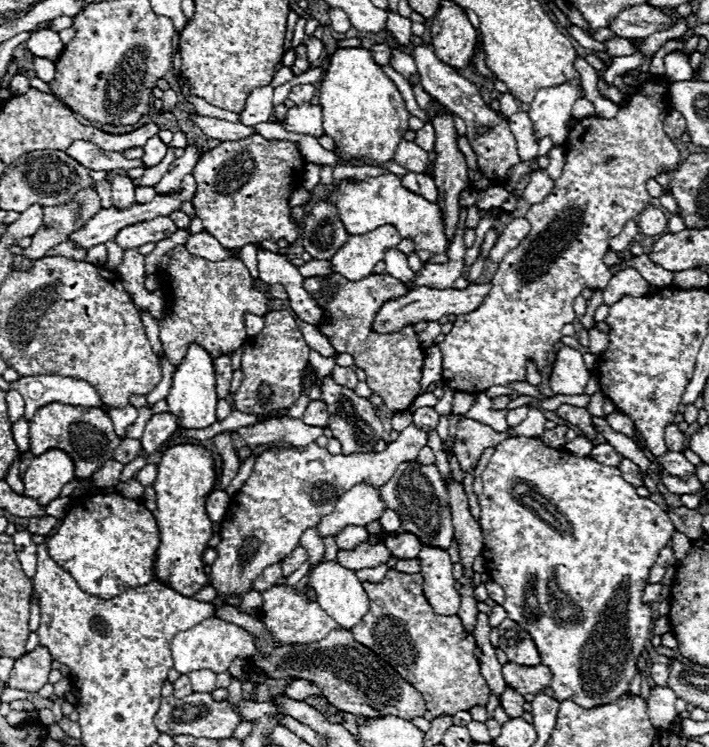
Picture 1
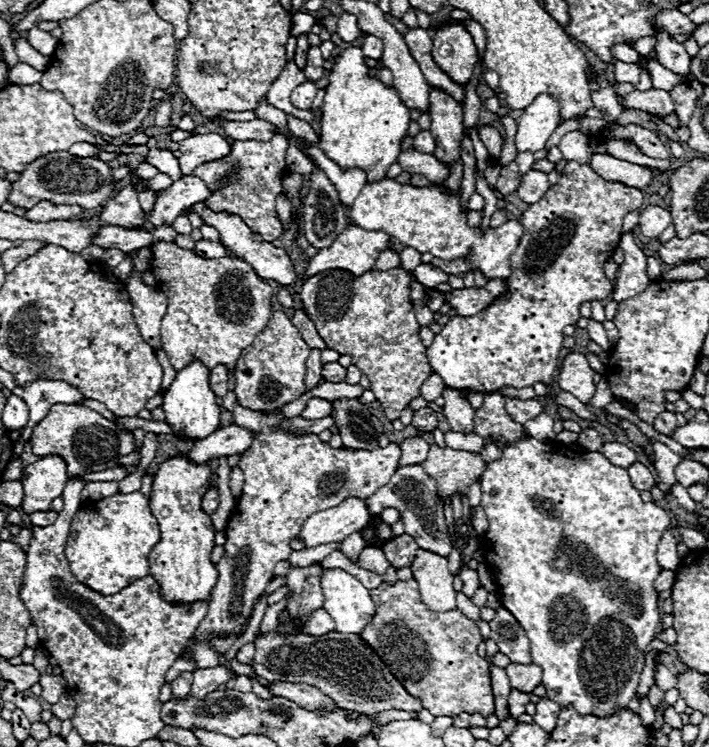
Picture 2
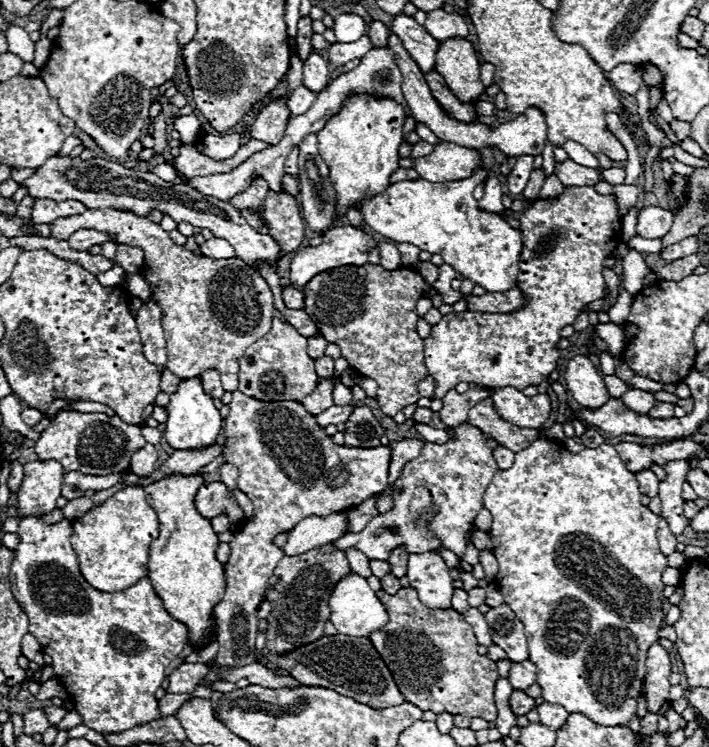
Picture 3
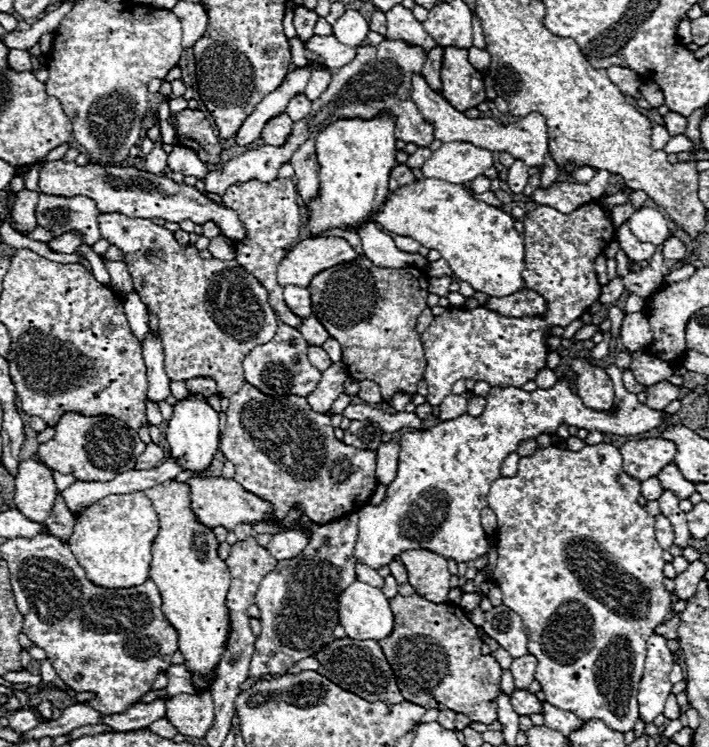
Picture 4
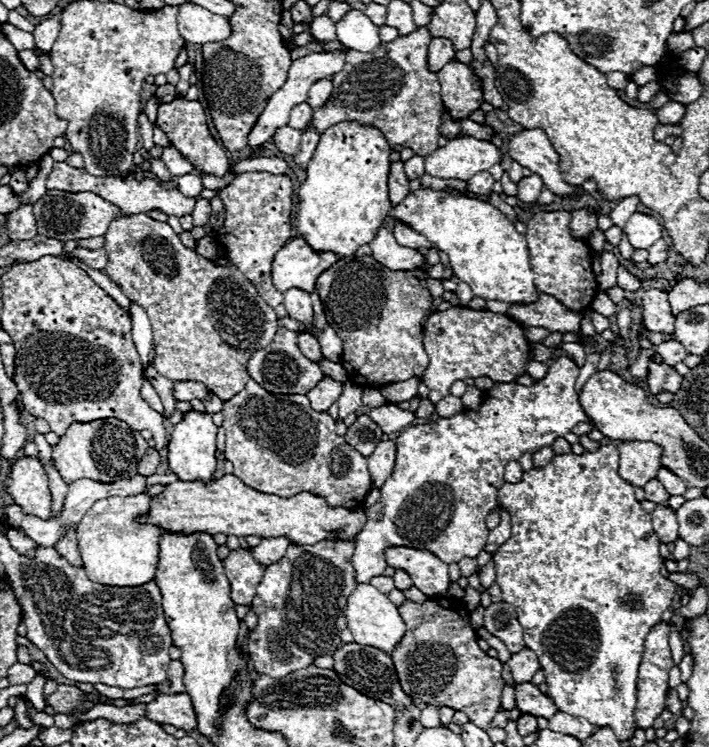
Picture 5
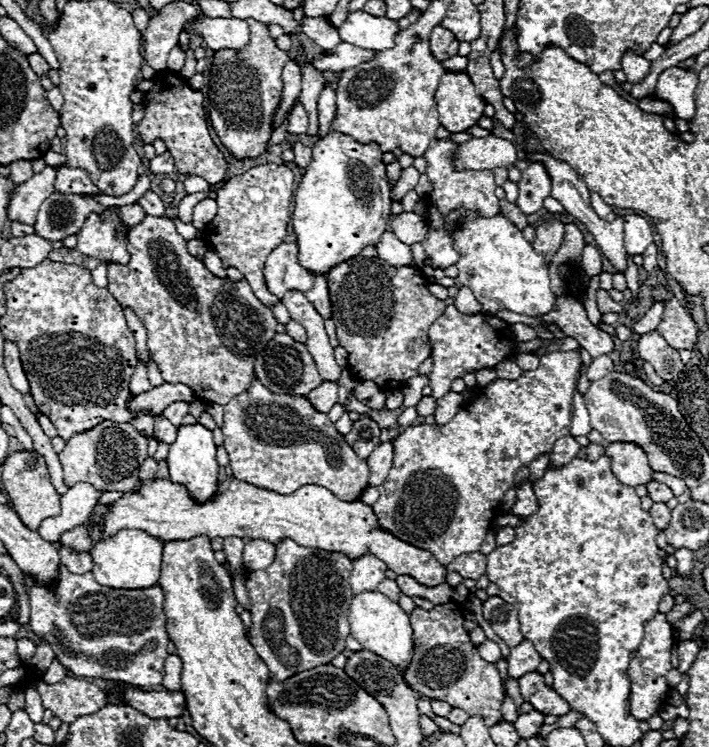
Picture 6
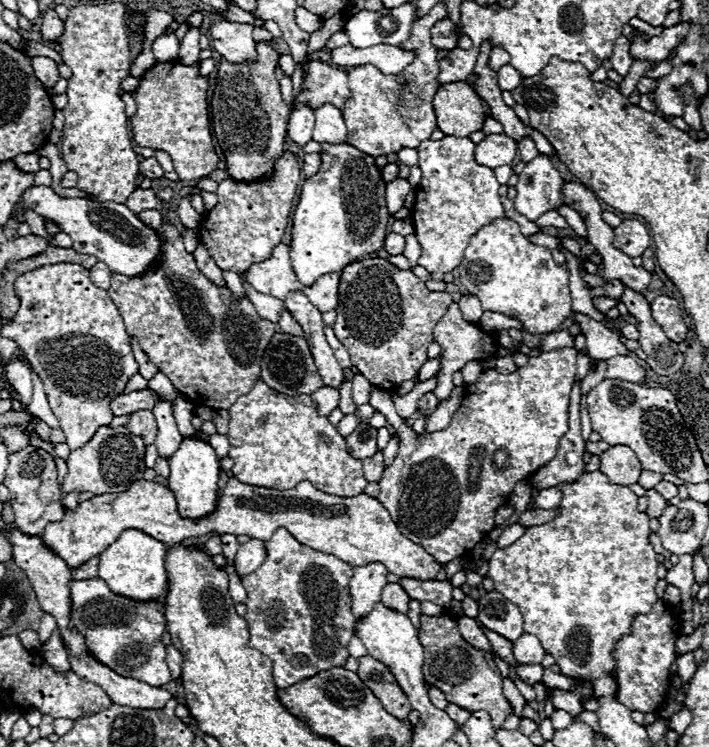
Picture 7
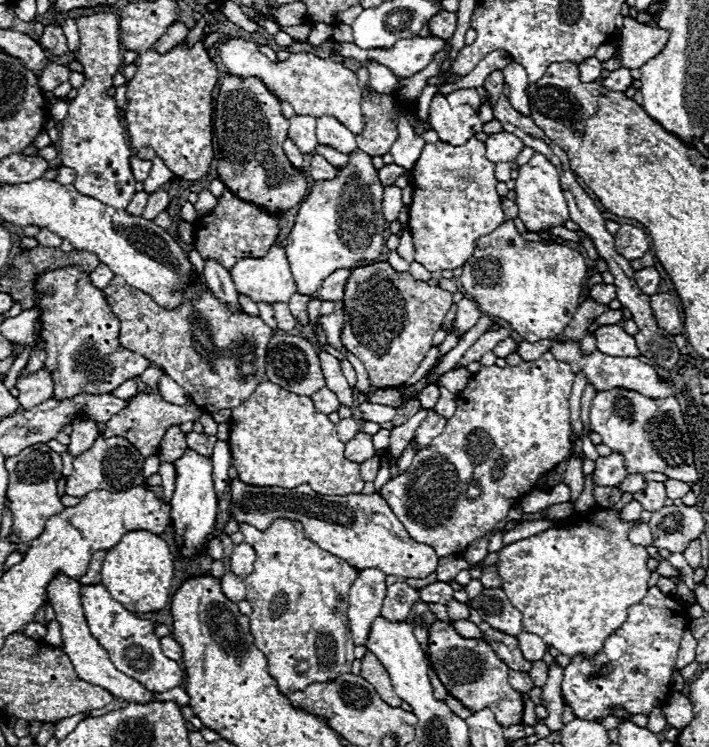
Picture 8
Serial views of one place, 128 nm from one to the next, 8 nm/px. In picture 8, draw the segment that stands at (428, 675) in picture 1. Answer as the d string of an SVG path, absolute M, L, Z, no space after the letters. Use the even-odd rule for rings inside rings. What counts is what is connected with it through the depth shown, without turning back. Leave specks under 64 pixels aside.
M436 622L432 626L430 636L428 636L428 654L430 662L434 664L440 680L444 682L446 690L460 700L466 708L470 710L482 710L488 706L494 714L496 720L502 726L512 726L512 724L522 724L522 714L524 714L524 700L522 692L514 690L508 682L508 672L510 668L506 662L502 662L492 646L488 642L478 640L478 638L462 638L450 622Z

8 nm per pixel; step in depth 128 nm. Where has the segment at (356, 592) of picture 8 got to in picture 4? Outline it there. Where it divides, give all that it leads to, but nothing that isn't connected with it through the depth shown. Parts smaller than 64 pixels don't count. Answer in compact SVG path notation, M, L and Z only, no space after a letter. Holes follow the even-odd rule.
M610 364L605 368L606 373L614 385L616 392L616 406L620 410L608 412L608 414L596 414L588 410L580 398L572 392L570 380L564 376L560 378L552 388L548 390L534 390L534 392L524 392L520 388L490 388L486 394L486 408L484 412L474 418L470 414L462 414L454 420L438 422L436 426L428 430L414 430L406 432L400 438L400 462L398 462L398 474L392 484L388 484L386 498L378 506L364 506L358 510L360 524L358 524L358 540L354 546L354 558L374 570L388 566L396 554L404 550L416 550L416 548L426 548L430 552L440 554L442 558L450 558L456 562L470 562L482 556L488 548L486 532L480 524L480 512L482 508L488 506L488 488L494 480L500 478L500 468L504 458L510 452L518 450L518 444L530 438L538 438L540 434L554 434L560 424L584 428L588 432L604 432L604 434L618 434L618 436L634 436L642 434L646 430L658 428L662 424L662 416L656 410L650 410L646 404L638 400L636 394L628 392L622 384L622 372L616 364Z

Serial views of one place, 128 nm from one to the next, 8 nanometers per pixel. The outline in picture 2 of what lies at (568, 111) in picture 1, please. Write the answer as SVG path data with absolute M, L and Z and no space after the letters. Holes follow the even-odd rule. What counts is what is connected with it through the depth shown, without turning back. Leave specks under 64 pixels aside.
M540 94L530 106L524 108L522 116L516 118L516 150L538 152L544 148L550 134L560 124L560 106L556 98Z

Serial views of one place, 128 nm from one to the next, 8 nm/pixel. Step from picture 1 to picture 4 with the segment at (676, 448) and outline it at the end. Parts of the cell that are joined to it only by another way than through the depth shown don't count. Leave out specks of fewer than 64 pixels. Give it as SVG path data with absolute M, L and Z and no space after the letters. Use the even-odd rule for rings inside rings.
M668 380L652 384L646 390L646 404L654 410L664 410L672 400L678 400L678 398L680 398L680 388L670 384Z

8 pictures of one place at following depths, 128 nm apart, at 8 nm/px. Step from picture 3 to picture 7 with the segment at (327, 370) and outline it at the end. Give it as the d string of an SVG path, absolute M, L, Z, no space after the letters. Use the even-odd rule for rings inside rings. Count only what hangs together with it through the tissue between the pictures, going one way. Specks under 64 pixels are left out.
M282 310L280 320L278 320L278 326L280 326L280 330L284 330L286 334L304 334L302 328L300 328L300 324L292 318L292 314L290 314L288 310Z

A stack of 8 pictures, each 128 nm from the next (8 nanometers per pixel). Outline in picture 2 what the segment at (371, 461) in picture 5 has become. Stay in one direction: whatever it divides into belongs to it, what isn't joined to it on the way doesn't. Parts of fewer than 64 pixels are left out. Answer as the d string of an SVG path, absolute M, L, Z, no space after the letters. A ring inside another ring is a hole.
M406 438L404 442L400 442L400 466L410 466L410 464L420 464L424 462L426 454L428 454L430 444L424 438Z

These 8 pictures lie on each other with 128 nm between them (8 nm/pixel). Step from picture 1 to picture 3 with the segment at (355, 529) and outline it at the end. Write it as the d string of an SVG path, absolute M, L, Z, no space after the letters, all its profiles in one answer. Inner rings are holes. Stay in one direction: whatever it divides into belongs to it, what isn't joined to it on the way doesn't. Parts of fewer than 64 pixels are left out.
M348 548L348 550L346 550L346 554L348 554L350 568L352 568L352 572L354 572L354 574L358 574L358 576L362 576L362 578L372 576L370 560L368 560L364 554L360 554L360 550L352 550L352 548Z

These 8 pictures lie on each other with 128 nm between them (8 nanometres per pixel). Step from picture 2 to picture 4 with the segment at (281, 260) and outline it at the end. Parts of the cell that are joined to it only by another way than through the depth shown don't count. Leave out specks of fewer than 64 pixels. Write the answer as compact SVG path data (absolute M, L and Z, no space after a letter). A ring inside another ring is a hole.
M54 160L48 162L40 172L40 190L44 194L60 194L60 196L90 196L96 200L98 210L102 212L120 212L130 218L164 218L166 222L182 222L192 220L194 224L204 224L214 220L220 226L220 232L230 240L244 238L244 226L236 218L234 210L220 208L208 196L198 192L194 186L176 184L170 178L156 176L138 168L122 168L110 172L110 168L102 168L96 164L78 166L74 162Z

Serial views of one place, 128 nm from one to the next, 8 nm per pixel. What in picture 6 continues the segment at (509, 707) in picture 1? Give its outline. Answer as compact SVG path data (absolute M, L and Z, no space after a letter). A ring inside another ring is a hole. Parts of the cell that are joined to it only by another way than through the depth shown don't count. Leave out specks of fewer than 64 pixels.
M538 670L524 674L518 682L520 682L520 694L524 696L526 702L534 706L534 710L554 716L564 716L570 712L568 702L564 702L564 698L556 694L554 688L546 686L544 676Z

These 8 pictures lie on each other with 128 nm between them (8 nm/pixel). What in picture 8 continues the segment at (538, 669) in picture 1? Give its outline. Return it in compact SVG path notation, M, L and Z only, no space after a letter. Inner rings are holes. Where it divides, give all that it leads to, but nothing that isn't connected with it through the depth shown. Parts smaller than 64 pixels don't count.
M520 632L518 634L518 642L520 642L520 650L522 656L530 662L542 660L544 652L546 652L546 644L536 636L536 634L528 634L528 632Z

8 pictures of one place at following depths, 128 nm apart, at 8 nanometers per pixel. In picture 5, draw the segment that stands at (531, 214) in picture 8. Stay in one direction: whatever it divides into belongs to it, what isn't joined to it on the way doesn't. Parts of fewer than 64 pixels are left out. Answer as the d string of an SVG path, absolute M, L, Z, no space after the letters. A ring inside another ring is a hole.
M530 174L518 182L518 198L526 204L534 204L544 188L544 182L538 174Z

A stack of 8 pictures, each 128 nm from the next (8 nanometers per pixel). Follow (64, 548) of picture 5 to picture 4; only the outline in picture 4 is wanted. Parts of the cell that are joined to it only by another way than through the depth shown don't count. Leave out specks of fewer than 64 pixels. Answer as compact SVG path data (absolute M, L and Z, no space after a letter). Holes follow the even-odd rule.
M58 492L56 502L54 502L54 508L52 508L52 514L50 514L50 518L48 518L44 524L48 526L50 534L54 534L54 536L58 536L60 540L68 542L68 540L70 540L70 536L72 536L74 520L76 520L76 516L72 516L72 514L70 514L68 506L64 504L62 494Z

